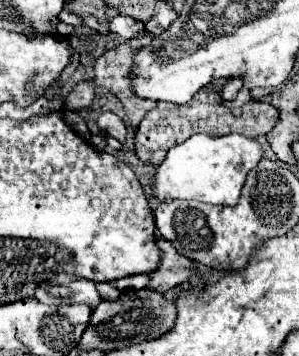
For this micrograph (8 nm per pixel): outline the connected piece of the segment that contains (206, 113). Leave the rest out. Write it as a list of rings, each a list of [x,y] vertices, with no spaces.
[[[201,88],[191,98],[191,102],[185,106],[173,106],[173,104],[159,102],[159,108],[147,112],[137,128],[137,134],[135,134],[137,156],[147,164],[157,166],[165,158],[165,152],[171,146],[185,142],[193,134],[205,132],[211,136],[225,136],[225,134],[237,132],[237,134],[245,134],[247,138],[257,138],[257,136],[267,134],[279,118],[277,108],[273,108],[271,104],[265,104],[265,102],[257,102],[257,106],[241,106],[241,108],[233,108],[233,110],[229,110],[225,106],[221,110],[217,110],[217,106],[221,106],[219,94],[213,92],[211,88]]]

